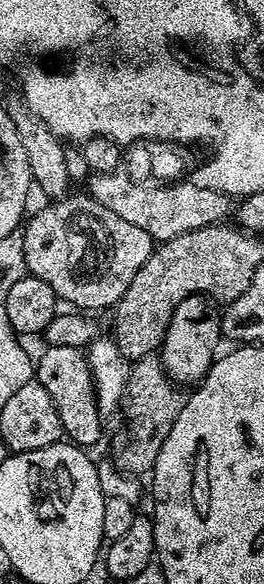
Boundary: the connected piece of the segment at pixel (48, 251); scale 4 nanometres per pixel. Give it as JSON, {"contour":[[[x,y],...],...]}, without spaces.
{"contour":[[[71,193],[29,215],[20,234],[22,261],[29,277],[44,280],[63,303],[75,302],[82,312],[109,311],[128,292],[132,276],[140,272],[156,243],[144,228],[120,220],[116,212],[82,194]]]}

